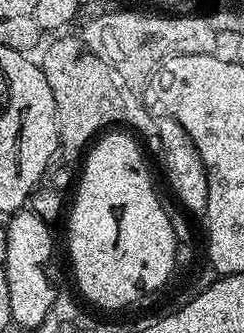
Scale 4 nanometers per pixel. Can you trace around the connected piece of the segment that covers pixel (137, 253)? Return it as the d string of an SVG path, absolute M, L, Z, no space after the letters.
M107 131L102 134L86 150L85 158L87 162L83 165L83 174L78 174L77 185L79 181L79 190L75 193L75 202L70 202L69 217L71 213L71 265L75 268L75 281L79 284L79 289L92 301L95 305L100 305L103 309L123 309L126 305L131 305L139 297L139 292L144 289L145 292L151 293L154 289L159 289L171 277L171 272L176 272L175 263L175 243L173 227L170 226L168 215L165 208L161 205L160 194L155 191L155 185L151 182L151 173L147 170L147 161L143 158L143 153L139 150L139 145L134 141L134 136L126 137L123 133L115 133L119 131Z

